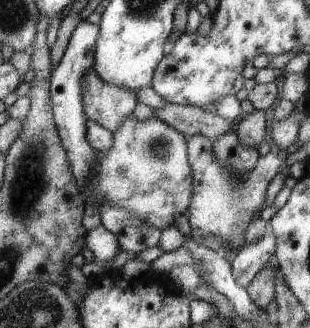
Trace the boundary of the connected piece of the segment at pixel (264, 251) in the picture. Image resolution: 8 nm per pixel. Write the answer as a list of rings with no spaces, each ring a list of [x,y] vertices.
[[[270,232],[270,237],[264,237],[259,242],[244,244],[232,261],[234,278],[245,289],[252,279],[269,263],[274,262],[276,237]]]

